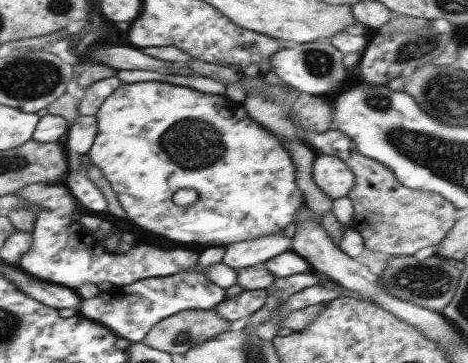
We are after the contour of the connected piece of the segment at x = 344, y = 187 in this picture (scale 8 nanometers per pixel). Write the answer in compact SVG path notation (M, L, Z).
M320 155L314 159L311 175L316 186L332 200L348 196L355 188L350 167L335 156Z

